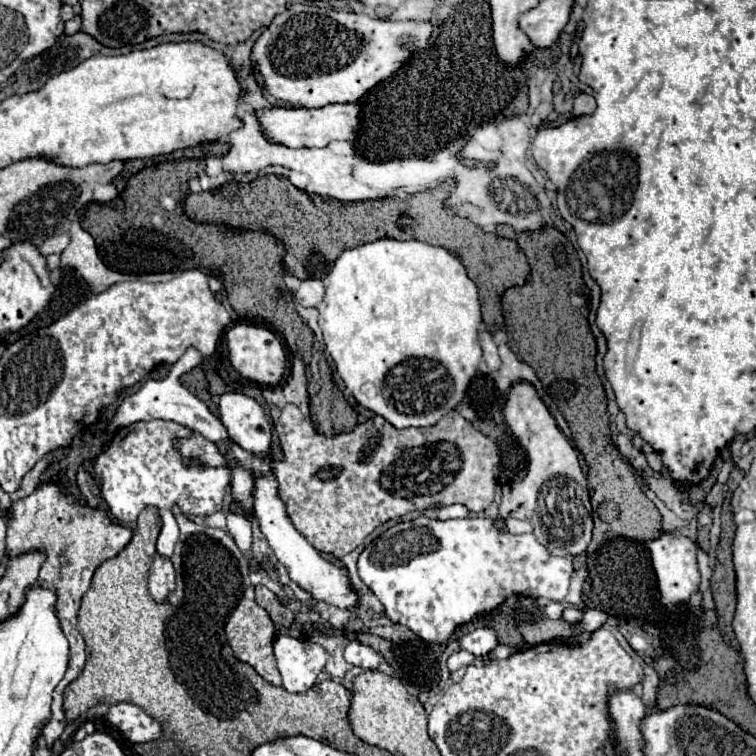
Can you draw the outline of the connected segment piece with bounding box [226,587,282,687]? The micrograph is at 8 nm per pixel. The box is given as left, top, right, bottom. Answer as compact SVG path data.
M254 587L246 589L240 605L236 607L236 611L228 617L228 623L226 623L226 637L228 637L228 643L234 651L234 655L244 661L244 663L250 663L258 675L262 675L266 681L270 681L272 685L280 687L282 685L282 677L280 677L280 671L276 667L276 657L274 657L274 635L276 635L276 627L274 627L274 621L270 619L268 611L262 609L256 599L254 599Z

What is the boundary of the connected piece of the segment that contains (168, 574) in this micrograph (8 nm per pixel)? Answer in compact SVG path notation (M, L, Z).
M158 555L156 563L150 567L150 581L148 591L156 603L168 603L170 593L176 589L176 571L168 557Z

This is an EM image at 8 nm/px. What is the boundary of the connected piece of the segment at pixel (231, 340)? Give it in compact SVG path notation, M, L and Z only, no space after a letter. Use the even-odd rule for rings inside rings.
M236 323L234 327L228 329L226 343L228 343L232 367L246 379L264 383L264 385L276 385L284 377L284 373L287 371L288 357L282 341L272 331L258 327L254 323Z

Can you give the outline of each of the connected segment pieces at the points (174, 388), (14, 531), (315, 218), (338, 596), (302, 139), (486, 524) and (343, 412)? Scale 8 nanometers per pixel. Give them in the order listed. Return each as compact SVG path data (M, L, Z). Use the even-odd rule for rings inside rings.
M188 349L178 363L172 365L170 369L170 375L162 381L154 381L154 379L148 379L136 393L132 395L126 395L122 399L122 403L118 405L114 417L110 419L110 425L108 425L108 433L112 435L116 429L120 427L128 427L132 423L138 423L138 421L152 421L152 419L164 419L164 421L174 421L178 425L184 425L192 431L198 431L202 433L206 439L214 441L222 451L230 445L230 437L226 433L226 427L220 423L218 417L214 417L208 407L198 399L194 397L186 387L182 387L180 383L180 375L194 369L198 363L202 361L202 355L196 351L196 349Z
M42 483L32 495L12 503L10 507L12 515L8 517L8 533L6 533L6 555L16 557L18 553L26 553L26 549L46 549L48 557L40 569L40 579L42 585L54 585L58 589L58 619L62 621L62 631L66 633L70 641L70 669L66 671L66 677L60 681L58 689L54 691L54 705L52 705L52 719L46 727L42 727L42 735L46 739L48 749L52 749L54 741L60 739L66 719L62 711L62 693L70 681L74 681L86 661L86 651L84 651L84 639L80 631L76 629L76 615L80 607L82 595L90 587L90 579L96 571L96 567L110 559L116 557L118 553L130 542L132 531L110 519L108 511L98 505L86 505L80 503L72 493L68 493L62 485L56 483Z
M264 175L252 183L246 183L244 197L238 197L236 201L226 199L222 193L216 195L214 191L190 193L184 201L184 209L186 215L196 223L222 223L256 231L264 229L266 233L272 233L286 245L286 251L304 265L306 273L318 279L322 279L332 269L334 261L342 255L342 251L358 247L366 241L392 237L402 241L418 239L428 245L440 245L460 257L460 261L468 269L470 279L480 289L478 295L482 301L484 323L490 327L490 331L498 331L504 327L500 297L506 289L526 283L526 277L530 275L530 265L516 241L486 233L478 225L458 217L448 205L452 189L454 181L444 181L436 189L416 193L406 199L392 197L364 203L340 203L336 199L324 201L322 197L313 194L312 203L308 193L294 187L286 177ZM321 204L322 207L318 209L316 205Z
M266 475L262 479L256 481L256 501L254 501L254 515L260 523L260 529L270 545L270 549L274 551L276 559L288 569L288 575L294 583L298 583L302 589L310 591L316 599L322 599L330 605L342 607L342 609L354 609L358 607L360 601L360 593L352 589L352 581L346 569L340 569L336 565L332 565L330 561L326 561L320 551L316 551L290 523L284 503L278 497L278 485L274 481L274 475Z
M334 103L320 109L260 109L258 119L274 143L286 147L326 147L332 141L354 141L360 131L360 103Z
M420 515L418 519L390 527L376 541L364 547L358 559L358 575L380 599L392 623L408 627L428 643L442 643L450 639L458 627L474 621L478 615L492 613L512 595L564 601L572 575L572 559L572 555L552 555L534 537L534 533L514 535L510 531L500 531L494 521L486 517L440 521Z
M314 371L312 375L308 375L308 393L310 393L310 411L312 411L312 419L318 427L320 433L334 437L340 435L340 431L352 431L358 425L358 415L352 409L352 405L344 399L342 391L334 385L334 381L330 381L330 371L326 375L326 381L322 379L322 375L316 375L318 371Z

